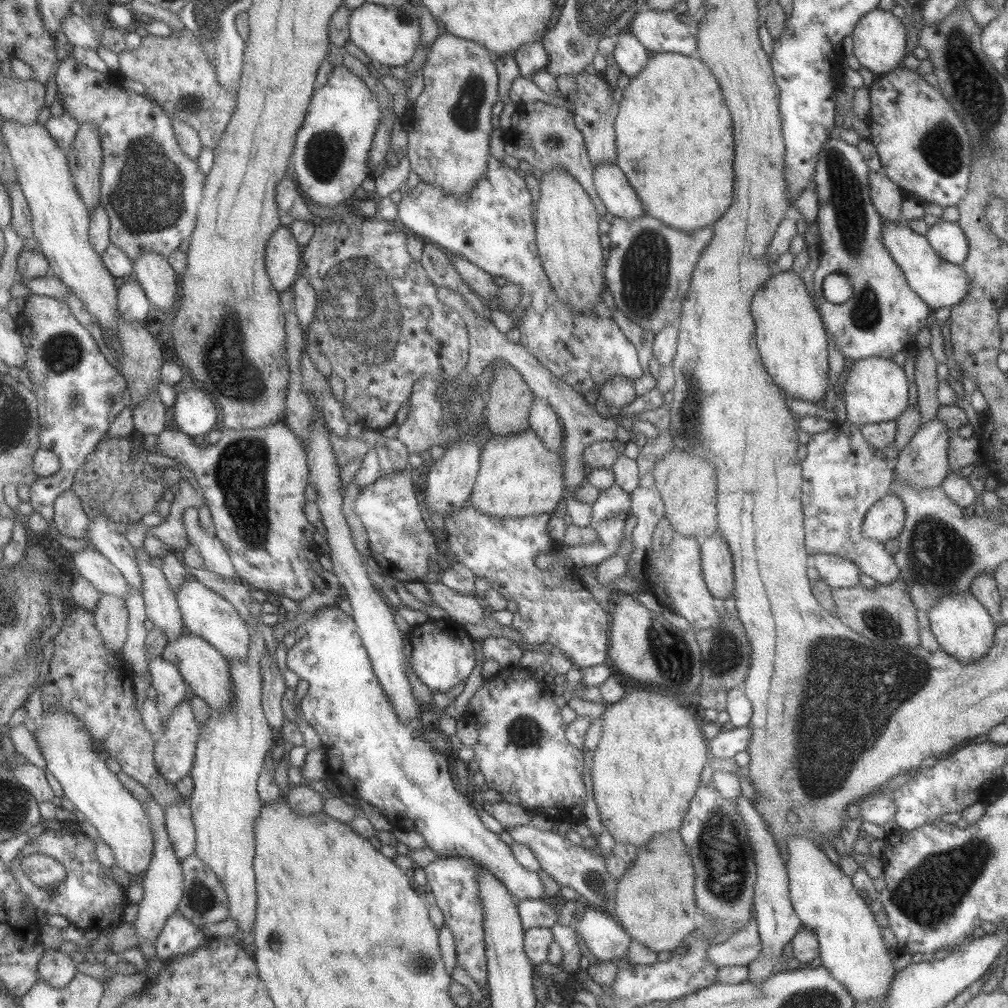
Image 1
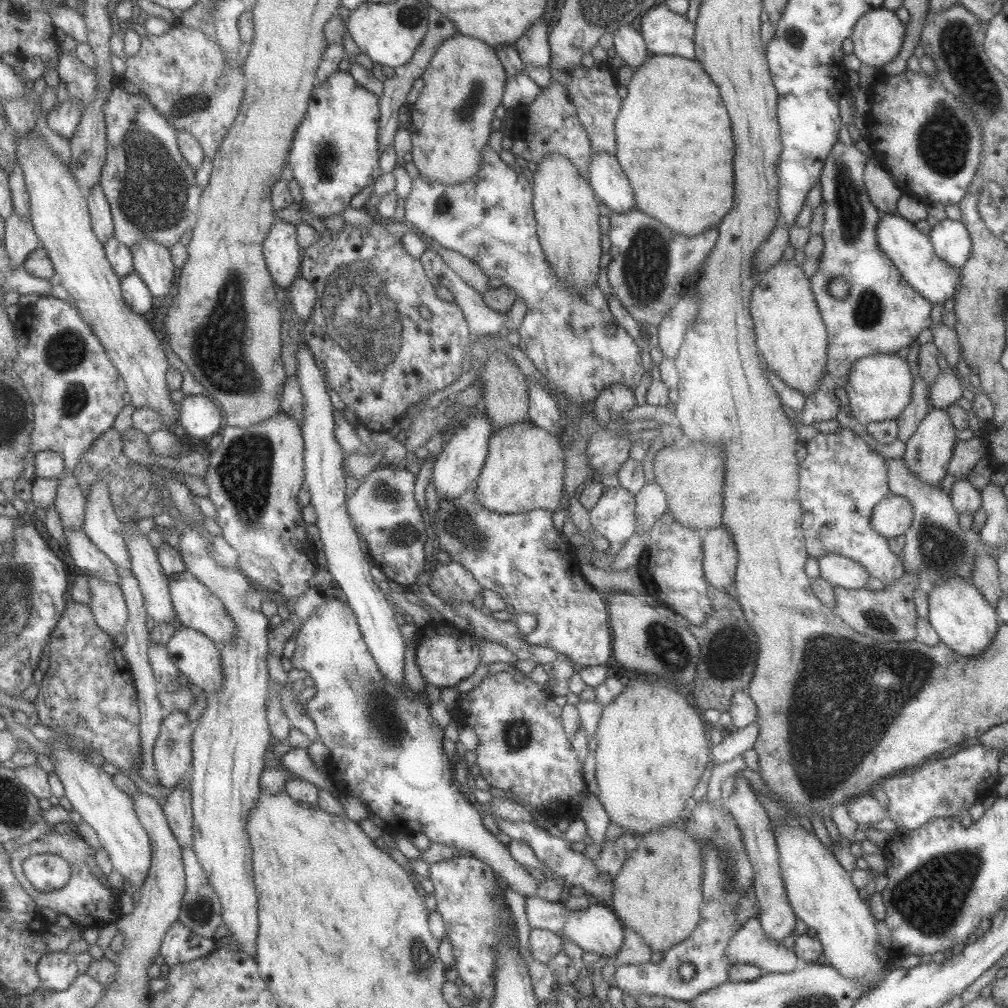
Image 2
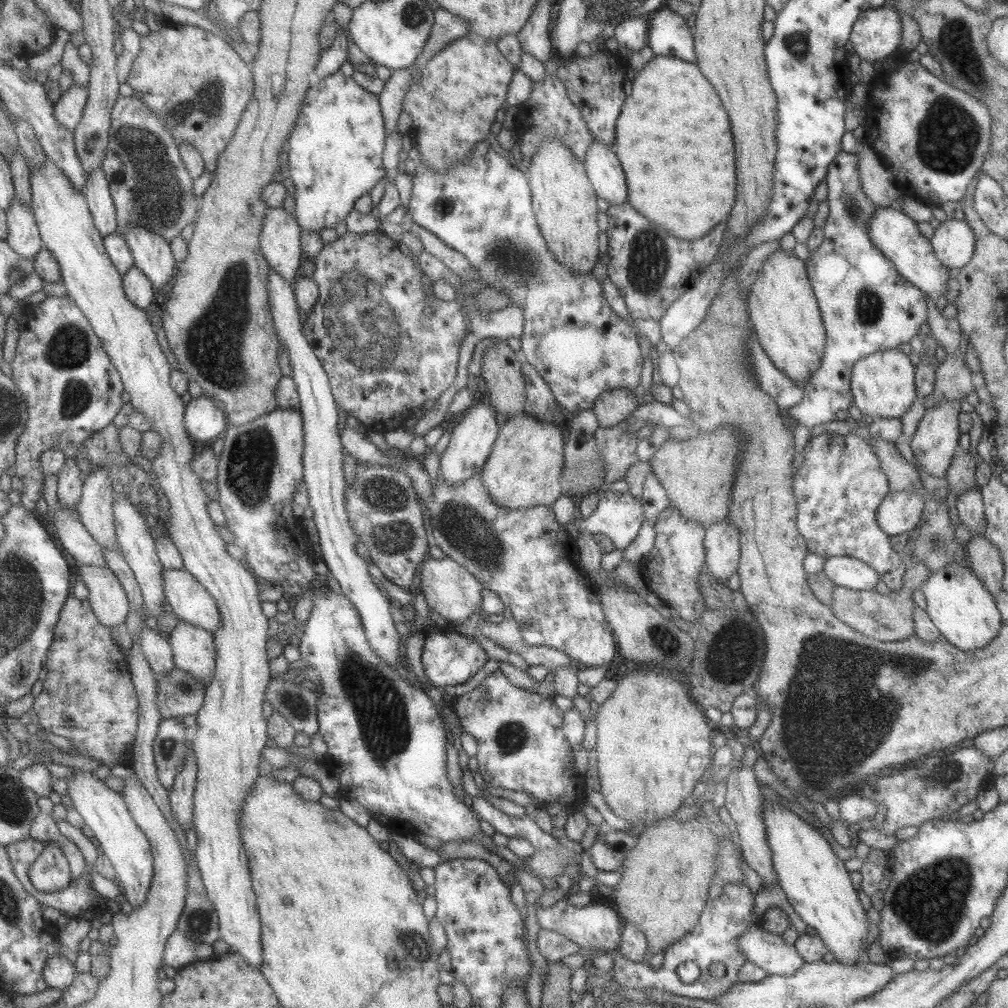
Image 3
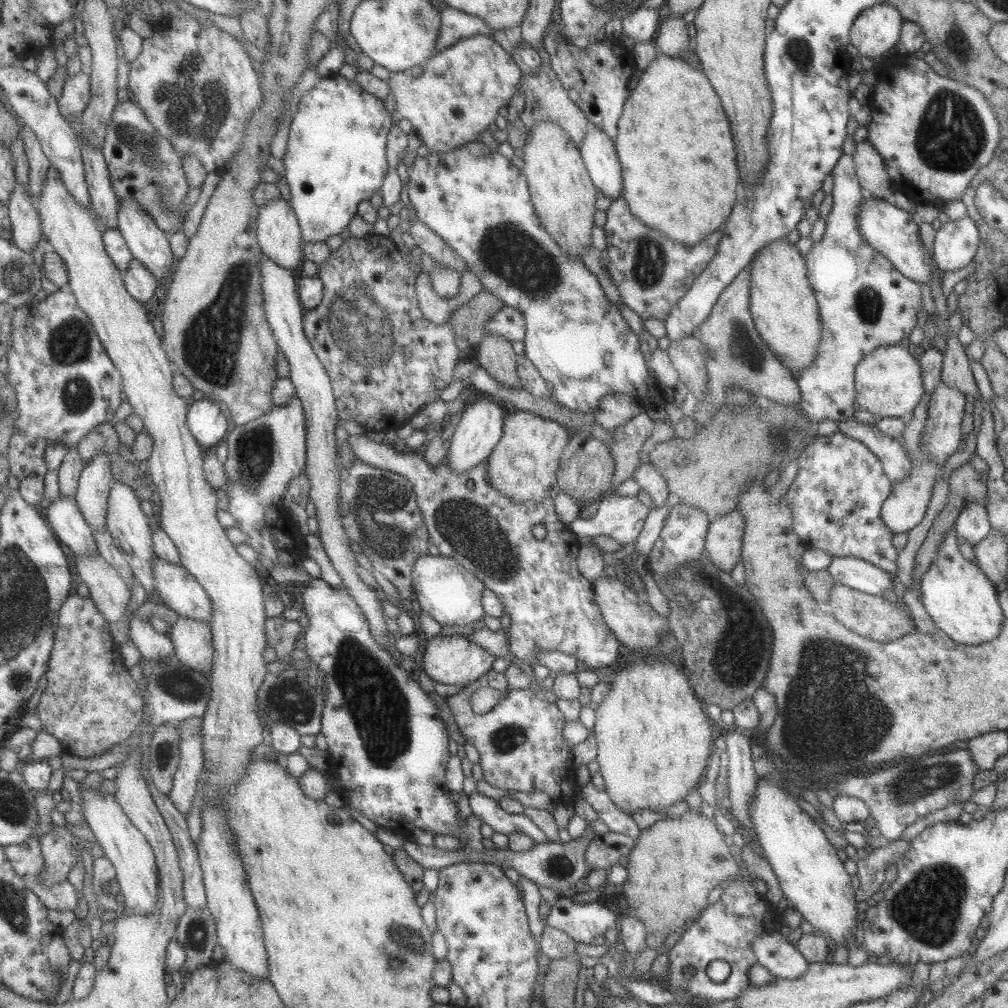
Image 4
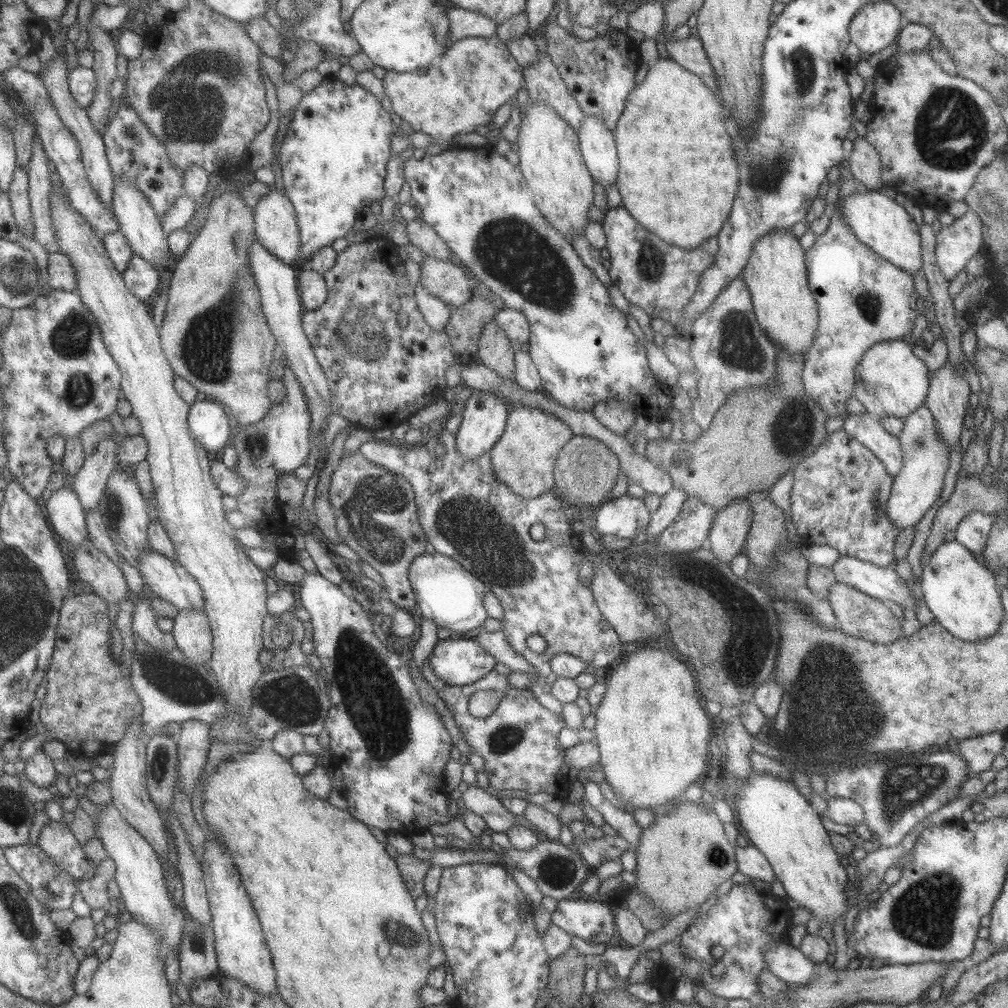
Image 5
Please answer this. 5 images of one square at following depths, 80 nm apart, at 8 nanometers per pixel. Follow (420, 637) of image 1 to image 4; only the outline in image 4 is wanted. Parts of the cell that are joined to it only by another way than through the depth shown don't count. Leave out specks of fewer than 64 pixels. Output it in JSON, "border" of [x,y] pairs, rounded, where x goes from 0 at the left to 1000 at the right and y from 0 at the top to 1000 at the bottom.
{"border":[[[457,630],[429,631],[420,641],[419,661],[422,669],[432,677],[438,679],[465,680],[478,669],[487,665],[487,657],[491,654],[482,643],[473,641],[470,637],[457,632]]]}

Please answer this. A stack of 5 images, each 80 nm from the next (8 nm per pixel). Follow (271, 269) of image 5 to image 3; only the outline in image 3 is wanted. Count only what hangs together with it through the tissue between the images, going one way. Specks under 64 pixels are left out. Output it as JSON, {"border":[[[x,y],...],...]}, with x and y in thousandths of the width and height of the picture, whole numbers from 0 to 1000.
{"border":[[[266,268],[265,288],[271,325],[277,341],[287,350],[285,354],[290,365],[289,375],[294,382],[293,387],[298,398],[297,407],[302,429],[300,477],[306,488],[306,502],[311,508],[310,516],[315,528],[314,540],[317,542],[318,556],[325,563],[325,569],[336,578],[339,590],[347,595],[356,610],[357,619],[370,647],[386,663],[393,664],[396,639],[400,632],[394,628],[388,614],[388,595],[377,589],[374,580],[368,578],[364,558],[352,547],[355,534],[346,522],[341,501],[343,480],[340,475],[339,456],[342,448],[334,430],[334,403],[328,392],[324,371],[301,332],[302,313],[295,306],[287,280],[283,280],[274,270]]]}

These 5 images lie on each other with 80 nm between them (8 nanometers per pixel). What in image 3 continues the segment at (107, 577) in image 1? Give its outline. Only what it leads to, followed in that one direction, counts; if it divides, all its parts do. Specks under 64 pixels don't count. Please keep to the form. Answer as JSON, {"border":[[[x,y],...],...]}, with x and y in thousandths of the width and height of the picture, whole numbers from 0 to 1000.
{"border":[[[60,502],[55,510],[53,522],[64,546],[76,556],[77,561],[102,563],[107,562],[104,544],[86,526],[76,505],[63,506]]]}

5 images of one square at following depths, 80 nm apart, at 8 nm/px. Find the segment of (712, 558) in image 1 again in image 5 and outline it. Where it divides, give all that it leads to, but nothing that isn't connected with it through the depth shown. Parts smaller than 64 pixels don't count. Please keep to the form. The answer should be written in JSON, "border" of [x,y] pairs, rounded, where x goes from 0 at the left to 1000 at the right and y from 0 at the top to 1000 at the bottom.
{"border":[[[739,493],[728,496],[708,510],[701,534],[704,547],[717,560],[724,560],[729,550],[737,548],[746,508]]]}

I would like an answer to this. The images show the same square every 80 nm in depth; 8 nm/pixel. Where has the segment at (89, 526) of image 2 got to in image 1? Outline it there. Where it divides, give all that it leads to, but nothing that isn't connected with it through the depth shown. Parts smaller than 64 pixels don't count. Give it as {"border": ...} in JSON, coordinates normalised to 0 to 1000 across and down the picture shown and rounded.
{"border":[[[99,508],[90,514],[85,534],[122,568],[122,573],[132,585],[141,585],[141,573],[135,555],[135,548],[128,541],[123,530],[116,526],[116,518]]]}

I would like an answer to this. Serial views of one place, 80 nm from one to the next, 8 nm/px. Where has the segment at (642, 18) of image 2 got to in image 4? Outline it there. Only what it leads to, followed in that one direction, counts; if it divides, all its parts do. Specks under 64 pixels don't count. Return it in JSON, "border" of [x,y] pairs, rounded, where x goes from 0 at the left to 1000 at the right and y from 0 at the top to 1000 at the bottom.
{"border":[[[658,12],[647,42],[654,52],[666,58],[673,58],[677,52],[685,50],[684,34],[680,21],[676,17],[662,15]]]}

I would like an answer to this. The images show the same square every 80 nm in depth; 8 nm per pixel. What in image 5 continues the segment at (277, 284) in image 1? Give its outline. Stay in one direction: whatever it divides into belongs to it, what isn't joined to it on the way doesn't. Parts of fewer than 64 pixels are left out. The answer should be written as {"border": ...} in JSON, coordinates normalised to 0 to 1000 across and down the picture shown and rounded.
{"border":[[[268,189],[258,196],[250,207],[252,212],[252,232],[259,244],[283,262],[291,263],[298,248],[298,236],[292,206],[289,199],[279,189]]]}

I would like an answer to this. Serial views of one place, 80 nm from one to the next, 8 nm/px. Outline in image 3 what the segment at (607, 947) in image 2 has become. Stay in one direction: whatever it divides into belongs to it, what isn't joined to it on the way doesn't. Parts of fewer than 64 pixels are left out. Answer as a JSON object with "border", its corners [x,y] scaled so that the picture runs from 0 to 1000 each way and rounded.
{"border":[[[560,890],[542,901],[538,901],[533,895],[530,902],[533,917],[537,922],[553,925],[573,938],[579,944],[589,942],[604,946],[613,940],[618,913],[615,908],[598,897],[585,895],[584,898],[572,900],[563,897]]]}

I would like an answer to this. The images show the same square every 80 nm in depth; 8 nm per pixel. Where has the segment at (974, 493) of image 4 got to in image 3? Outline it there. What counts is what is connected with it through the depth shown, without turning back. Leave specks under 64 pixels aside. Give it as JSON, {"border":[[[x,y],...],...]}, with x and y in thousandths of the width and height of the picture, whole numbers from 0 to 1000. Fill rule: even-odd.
{"border":[[[949,445],[943,456],[942,464],[939,464],[937,473],[947,492],[963,483],[971,485],[967,479],[967,465],[968,462],[963,448]],[[915,558],[899,560],[894,581],[882,589],[873,589],[868,585],[852,586],[827,580],[822,603],[834,617],[841,619],[846,625],[857,629],[859,632],[872,637],[898,635],[907,629],[906,614],[904,614],[907,597],[904,587],[914,583],[921,570],[922,567],[917,563]]]}

